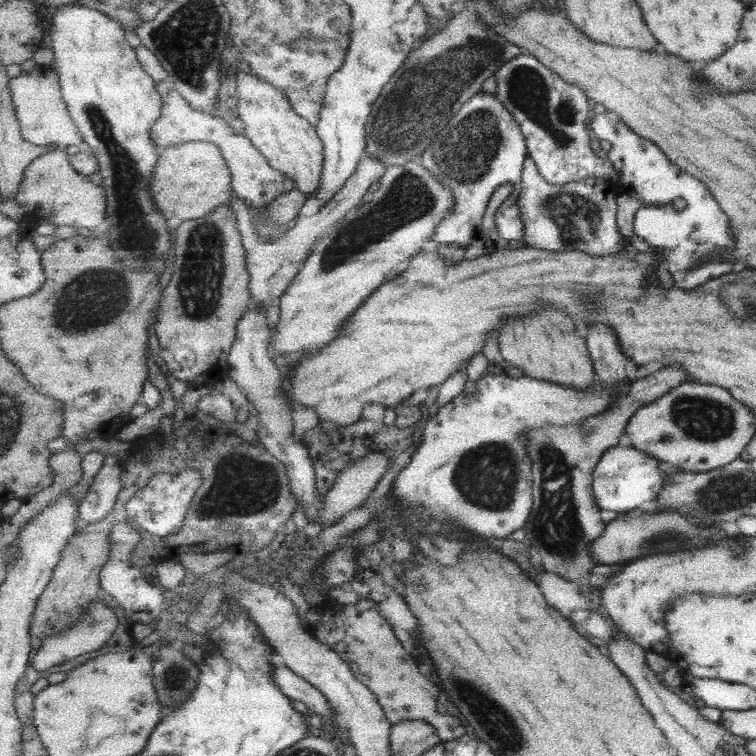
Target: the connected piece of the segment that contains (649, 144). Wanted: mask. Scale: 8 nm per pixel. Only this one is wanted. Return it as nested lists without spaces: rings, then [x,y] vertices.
[[[606,110],[593,115],[590,128],[597,139],[608,140],[612,145],[607,161],[618,170],[619,181],[627,187],[626,192],[641,204],[636,212],[634,231],[649,245],[661,250],[675,286],[691,290],[709,278],[729,273],[732,264],[725,260],[707,261],[700,267],[688,269],[701,255],[717,254],[720,249],[733,246],[727,218],[709,190],[674,165],[655,142],[636,133],[616,112]]]

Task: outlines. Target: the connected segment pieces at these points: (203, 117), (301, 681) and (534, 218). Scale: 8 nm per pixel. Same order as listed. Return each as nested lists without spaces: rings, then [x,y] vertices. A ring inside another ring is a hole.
[[[168,81],[157,83],[157,90],[164,100],[161,116],[152,126],[152,137],[159,148],[179,146],[194,140],[215,143],[221,149],[224,159],[231,169],[234,194],[242,198],[253,212],[264,208],[268,202],[270,203],[287,191],[288,176],[273,168],[268,163],[267,157],[252,143],[249,137],[237,134],[237,128],[232,127],[223,117],[193,108],[176,88],[171,87]]]
[[[274,665],[272,674],[274,681],[280,686],[280,689],[292,701],[303,702],[308,708],[308,714],[318,714],[322,716],[334,716],[334,710],[329,704],[328,698],[321,689],[311,684],[304,677],[299,676],[293,669],[285,666]]]
[[[529,157],[524,164],[522,191],[518,200],[521,220],[525,223],[524,244],[550,251],[577,249],[593,256],[607,256],[623,250],[628,242],[627,237],[619,232],[618,202],[613,194],[613,183],[614,180],[611,180],[611,186],[608,186],[604,179],[589,178],[566,185],[552,185],[544,179],[533,158]]]

